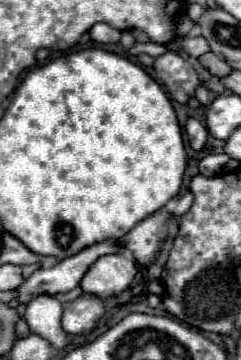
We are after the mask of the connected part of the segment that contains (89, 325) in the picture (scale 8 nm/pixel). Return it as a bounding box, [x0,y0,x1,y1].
[62,296,104,334]

